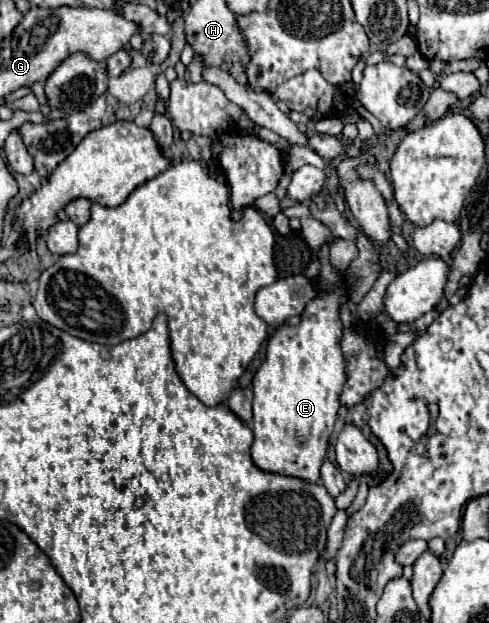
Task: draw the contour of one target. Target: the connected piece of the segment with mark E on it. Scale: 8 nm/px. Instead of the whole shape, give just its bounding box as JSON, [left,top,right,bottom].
[252,287,346,483]

